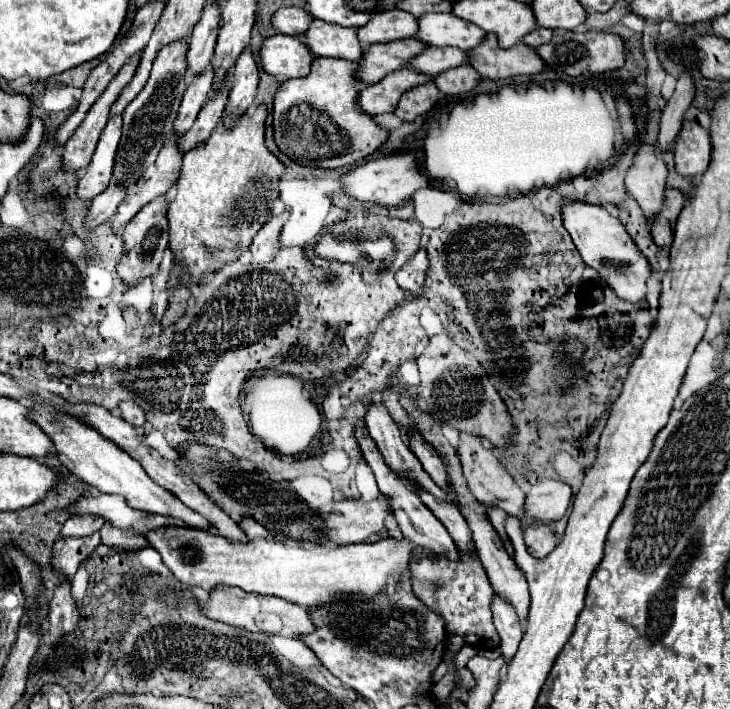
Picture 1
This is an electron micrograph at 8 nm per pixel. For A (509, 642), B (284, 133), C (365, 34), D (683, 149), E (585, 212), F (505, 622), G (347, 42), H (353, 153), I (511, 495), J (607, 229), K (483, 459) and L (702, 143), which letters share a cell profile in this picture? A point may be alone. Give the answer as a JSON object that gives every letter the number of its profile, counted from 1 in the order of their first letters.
{"A":1,"B":2,"C":3,"D":4,"E":5,"F":1,"G":6,"H":2,"I":7,"J":5,"K":7,"L":4}

